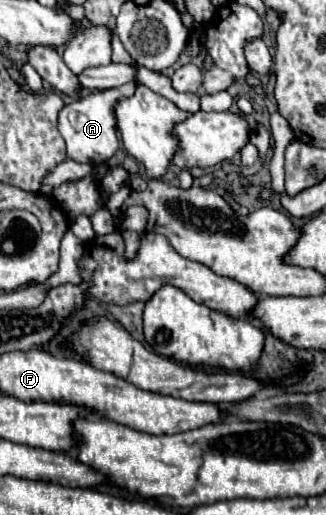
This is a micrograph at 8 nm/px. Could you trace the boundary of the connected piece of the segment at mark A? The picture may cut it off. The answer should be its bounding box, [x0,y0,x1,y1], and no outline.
[57,81,135,165]

